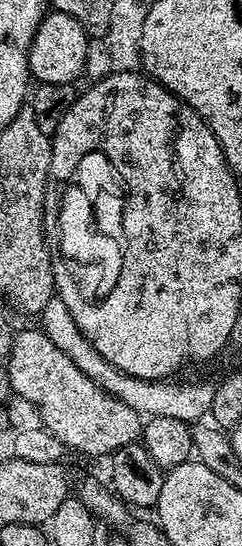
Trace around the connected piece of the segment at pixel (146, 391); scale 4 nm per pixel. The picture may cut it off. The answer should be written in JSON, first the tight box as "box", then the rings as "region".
{"box":[40,297,214,425],"region":[[[57,297],[48,301],[44,305],[40,314],[40,329],[60,349],[60,353],[65,353],[76,364],[76,369],[84,373],[92,381],[96,381],[102,389],[108,394],[115,395],[116,398],[124,401],[132,409],[136,409],[139,415],[143,417],[172,417],[178,421],[184,421],[191,425],[205,420],[212,409],[212,393],[214,392],[214,383],[174,383],[178,381],[159,381],[157,379],[140,379],[116,369],[84,337],[80,325],[76,325],[76,317],[68,311],[68,305]]]}

